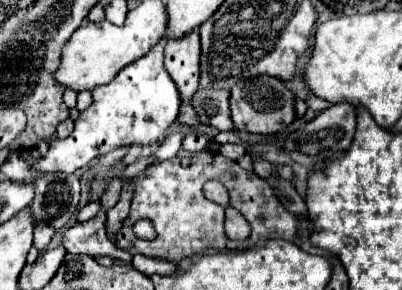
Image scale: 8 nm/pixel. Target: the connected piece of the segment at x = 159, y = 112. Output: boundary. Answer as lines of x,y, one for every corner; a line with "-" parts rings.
159,41
145,57
133,61
117,73
117,77
103,87
91,91
93,103
79,113
75,129
65,139
53,139
49,151
33,163
35,173
75,173
77,169
91,163
95,157
101,157
123,145
141,145
149,147
163,141
169,127
175,123
179,113
179,93
173,85
169,73
163,67
163,47
165,41

